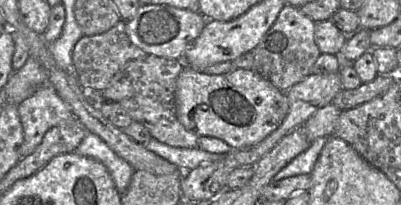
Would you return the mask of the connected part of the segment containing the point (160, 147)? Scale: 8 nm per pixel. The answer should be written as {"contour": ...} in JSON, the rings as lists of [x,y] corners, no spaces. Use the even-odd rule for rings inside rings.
{"contour":[[[152,138],[143,147],[157,156],[178,166],[180,170],[192,170],[201,165],[210,164],[223,157],[224,154],[210,153],[200,148],[176,148]]]}

